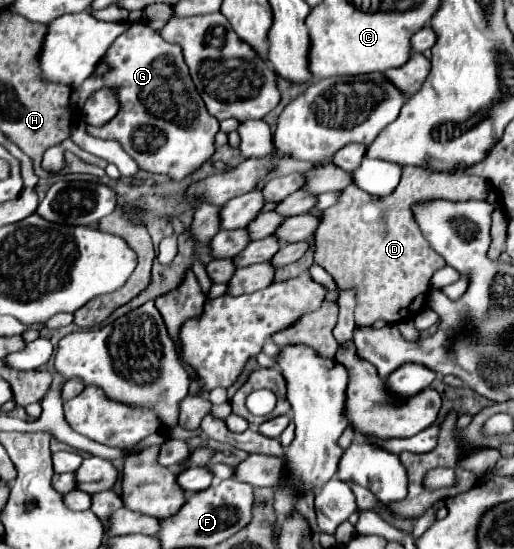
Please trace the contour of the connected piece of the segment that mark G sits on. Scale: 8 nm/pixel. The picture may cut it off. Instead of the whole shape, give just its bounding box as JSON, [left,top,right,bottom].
[70,23,220,181]

